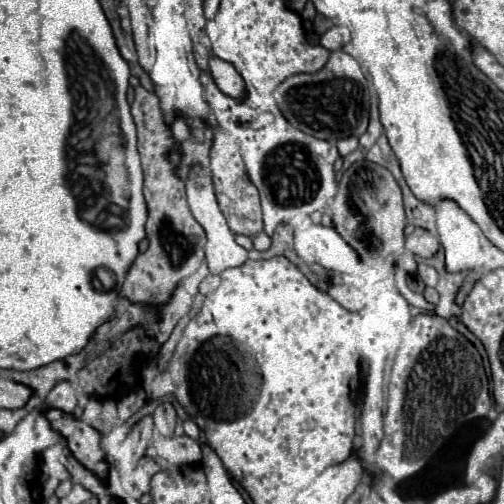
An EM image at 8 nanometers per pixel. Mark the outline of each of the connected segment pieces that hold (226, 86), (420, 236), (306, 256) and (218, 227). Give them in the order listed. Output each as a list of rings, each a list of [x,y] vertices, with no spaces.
[[[211,56],[209,58],[209,72],[217,84],[217,88],[225,94],[225,96],[231,96],[233,100],[237,102],[243,102],[247,98],[247,92],[245,92],[245,82],[243,82],[243,76],[235,70],[235,66],[227,60],[221,60],[217,56]]]
[[[415,228],[415,232],[411,236],[407,236],[407,242],[405,242],[405,248],[411,254],[417,254],[421,258],[433,258],[437,254],[439,246],[441,244],[439,244],[437,236],[433,236],[425,228]]]
[[[313,224],[307,230],[295,232],[295,252],[307,264],[319,264],[333,272],[355,272],[359,256],[351,250],[335,228]]]
[[[193,166],[189,172],[189,180],[187,180],[187,204],[191,208],[193,218],[203,226],[205,236],[207,236],[207,244],[205,244],[205,260],[207,266],[213,274],[221,274],[227,268],[237,268],[243,266],[247,262],[247,250],[241,248],[235,238],[231,228],[227,226],[225,216],[219,210],[219,204],[215,200],[215,192],[213,192],[213,184],[209,178],[209,170],[201,168],[201,166]]]

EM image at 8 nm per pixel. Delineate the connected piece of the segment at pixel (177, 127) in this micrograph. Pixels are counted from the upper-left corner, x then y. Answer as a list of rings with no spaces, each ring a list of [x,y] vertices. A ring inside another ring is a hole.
[[[177,118],[175,122],[173,122],[173,134],[175,134],[175,140],[179,140],[179,142],[183,142],[183,140],[189,140],[189,128],[187,128],[187,124],[183,122],[183,118]]]

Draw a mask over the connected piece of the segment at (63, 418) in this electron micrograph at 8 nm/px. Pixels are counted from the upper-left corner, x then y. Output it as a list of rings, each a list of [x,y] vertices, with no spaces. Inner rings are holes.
[[[47,408],[43,414],[51,428],[65,438],[71,456],[87,470],[91,470],[103,486],[109,486],[109,462],[107,450],[103,446],[103,434],[69,412]]]

